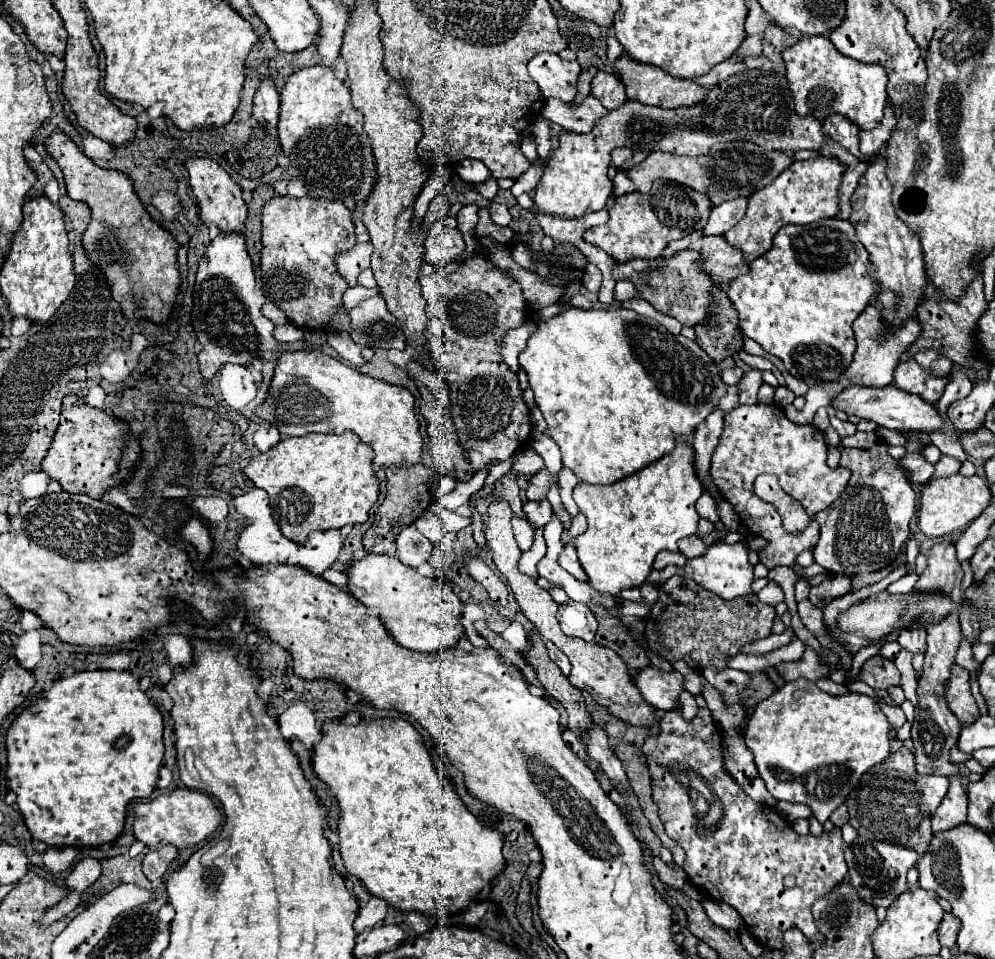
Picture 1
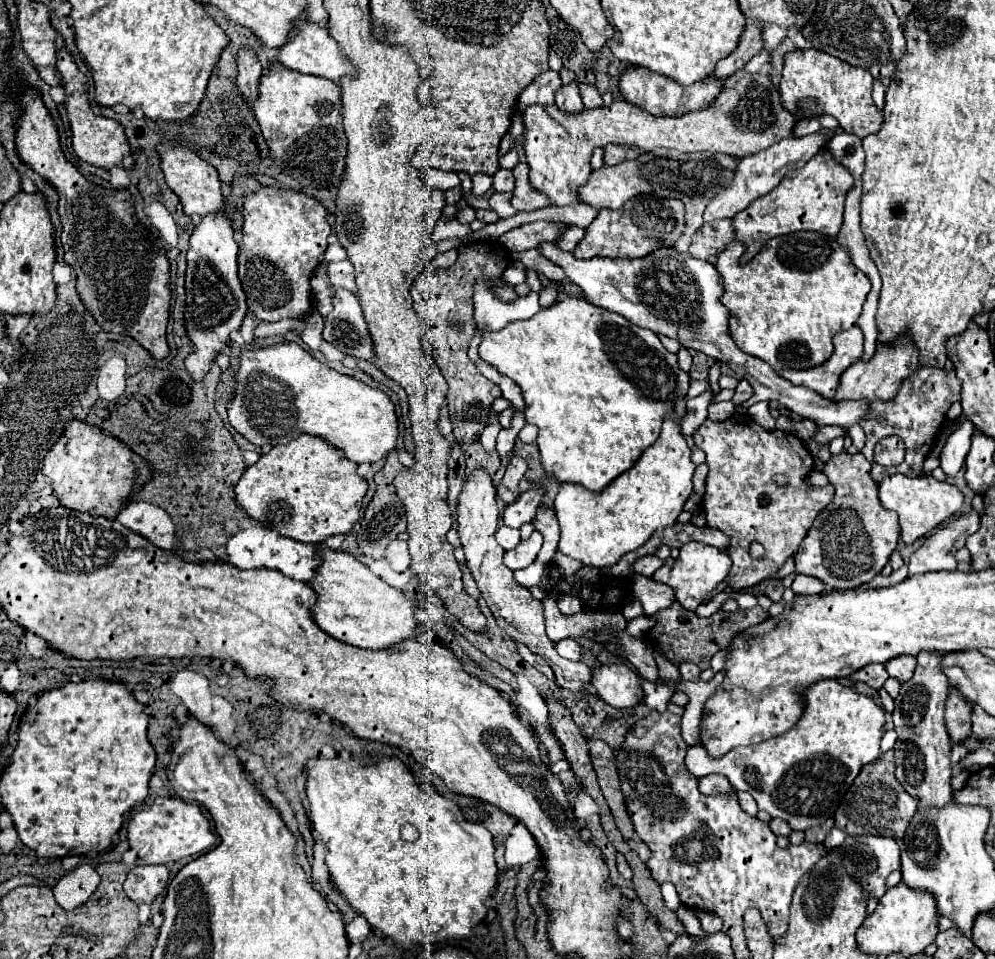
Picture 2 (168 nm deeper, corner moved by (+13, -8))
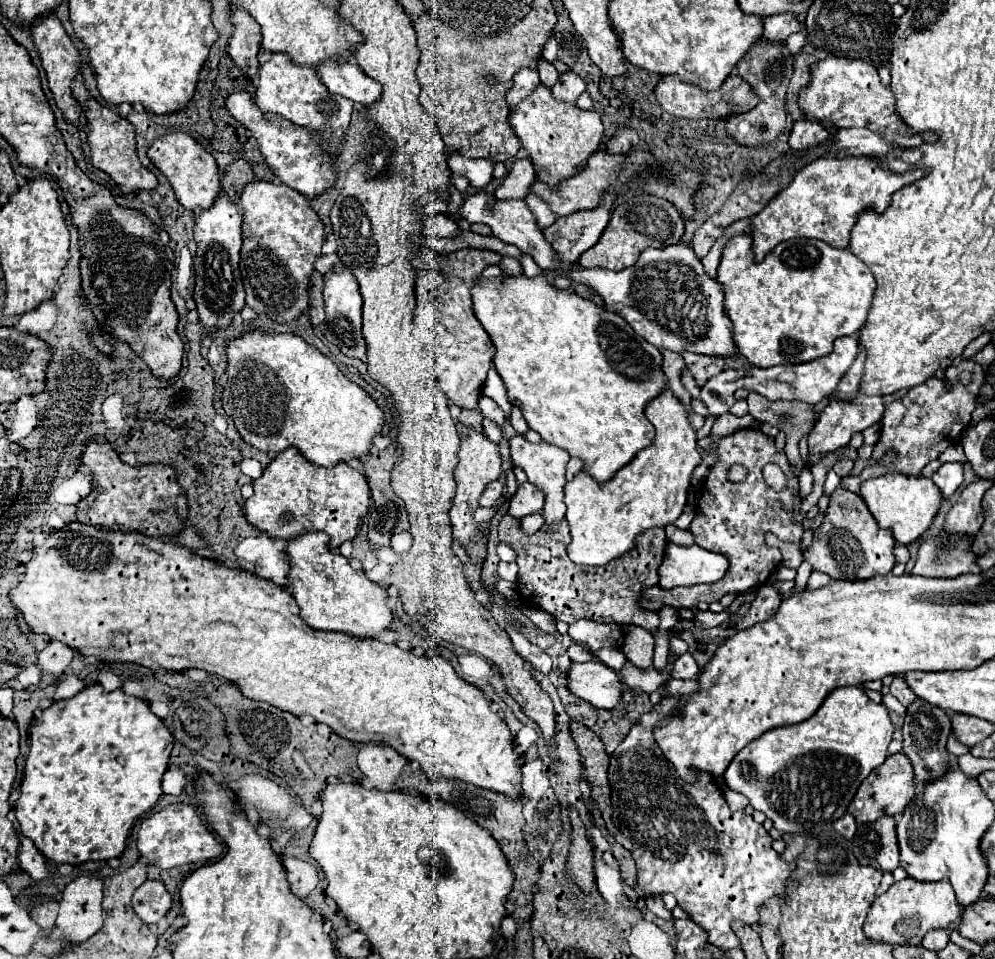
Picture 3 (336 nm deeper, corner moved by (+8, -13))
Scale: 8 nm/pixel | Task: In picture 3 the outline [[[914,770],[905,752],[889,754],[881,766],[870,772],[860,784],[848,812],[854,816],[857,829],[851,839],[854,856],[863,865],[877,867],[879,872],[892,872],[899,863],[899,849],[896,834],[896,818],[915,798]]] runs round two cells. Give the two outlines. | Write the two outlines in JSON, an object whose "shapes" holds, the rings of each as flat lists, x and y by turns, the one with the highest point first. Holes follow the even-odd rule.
{"shapes":[[[905,752,889,754,881,766,870,772,870,775,860,784,848,812,854,816,857,825,873,823,883,815,900,817,904,808,915,798,914,770]],[[883,815,873,823,857,825,851,845,863,865,877,867,879,872,892,872,900,866,895,817]]]}

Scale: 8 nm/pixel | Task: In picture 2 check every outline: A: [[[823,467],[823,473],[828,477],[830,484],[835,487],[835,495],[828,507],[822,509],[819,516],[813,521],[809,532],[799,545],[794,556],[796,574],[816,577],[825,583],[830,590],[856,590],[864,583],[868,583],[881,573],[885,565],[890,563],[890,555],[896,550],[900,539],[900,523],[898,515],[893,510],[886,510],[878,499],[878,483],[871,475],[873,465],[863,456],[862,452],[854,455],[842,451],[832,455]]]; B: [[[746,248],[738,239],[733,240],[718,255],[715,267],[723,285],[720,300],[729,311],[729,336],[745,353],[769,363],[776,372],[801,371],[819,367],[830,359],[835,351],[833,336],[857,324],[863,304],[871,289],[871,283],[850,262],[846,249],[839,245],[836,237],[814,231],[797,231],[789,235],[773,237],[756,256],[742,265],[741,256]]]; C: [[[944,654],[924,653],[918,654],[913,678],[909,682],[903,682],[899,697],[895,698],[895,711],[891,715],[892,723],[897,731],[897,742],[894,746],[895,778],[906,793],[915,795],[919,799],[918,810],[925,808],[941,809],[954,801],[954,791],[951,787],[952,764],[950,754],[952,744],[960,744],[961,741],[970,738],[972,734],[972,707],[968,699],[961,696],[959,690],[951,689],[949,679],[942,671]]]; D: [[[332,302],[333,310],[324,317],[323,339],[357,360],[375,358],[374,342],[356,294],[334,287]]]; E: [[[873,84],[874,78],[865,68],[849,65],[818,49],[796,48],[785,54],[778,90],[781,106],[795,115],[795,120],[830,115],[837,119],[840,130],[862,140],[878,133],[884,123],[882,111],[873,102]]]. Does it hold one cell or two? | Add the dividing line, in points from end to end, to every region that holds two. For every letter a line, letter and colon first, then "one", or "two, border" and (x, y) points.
A: one
B: one
C: two, border (951, 689), (945, 702), (943, 722), (952, 743)
D: one
E: one

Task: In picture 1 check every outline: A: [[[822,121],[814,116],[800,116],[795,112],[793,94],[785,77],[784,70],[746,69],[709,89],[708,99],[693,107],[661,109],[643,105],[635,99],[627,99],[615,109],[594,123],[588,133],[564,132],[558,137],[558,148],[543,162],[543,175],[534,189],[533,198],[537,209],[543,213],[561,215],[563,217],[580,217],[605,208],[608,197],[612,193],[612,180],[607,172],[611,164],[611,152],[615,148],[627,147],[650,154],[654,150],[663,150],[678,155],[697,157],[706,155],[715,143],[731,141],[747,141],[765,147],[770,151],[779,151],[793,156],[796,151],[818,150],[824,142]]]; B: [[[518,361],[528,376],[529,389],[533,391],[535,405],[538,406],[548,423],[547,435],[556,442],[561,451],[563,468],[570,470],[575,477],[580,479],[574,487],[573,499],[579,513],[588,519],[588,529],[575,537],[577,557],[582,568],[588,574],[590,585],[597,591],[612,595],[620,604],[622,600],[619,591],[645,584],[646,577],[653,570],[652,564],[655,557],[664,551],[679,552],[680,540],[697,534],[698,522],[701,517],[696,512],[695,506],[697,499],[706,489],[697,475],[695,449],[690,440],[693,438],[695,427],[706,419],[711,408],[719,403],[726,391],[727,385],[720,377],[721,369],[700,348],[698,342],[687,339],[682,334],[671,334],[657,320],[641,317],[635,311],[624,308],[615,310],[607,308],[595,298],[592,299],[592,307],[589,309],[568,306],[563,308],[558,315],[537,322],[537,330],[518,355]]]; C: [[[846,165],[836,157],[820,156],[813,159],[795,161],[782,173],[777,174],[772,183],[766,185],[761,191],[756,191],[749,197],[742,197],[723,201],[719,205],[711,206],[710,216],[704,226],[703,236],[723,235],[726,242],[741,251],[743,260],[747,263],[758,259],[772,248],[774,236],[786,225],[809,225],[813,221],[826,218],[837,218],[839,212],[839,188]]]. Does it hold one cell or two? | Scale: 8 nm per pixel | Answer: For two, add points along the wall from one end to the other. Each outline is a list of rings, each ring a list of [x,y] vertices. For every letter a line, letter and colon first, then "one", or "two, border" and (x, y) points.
A: one
B: two, border (689, 441), (678, 435), (668, 452), (610, 484), (580, 481)
C: two, border (749, 197), (744, 214), (725, 234)

